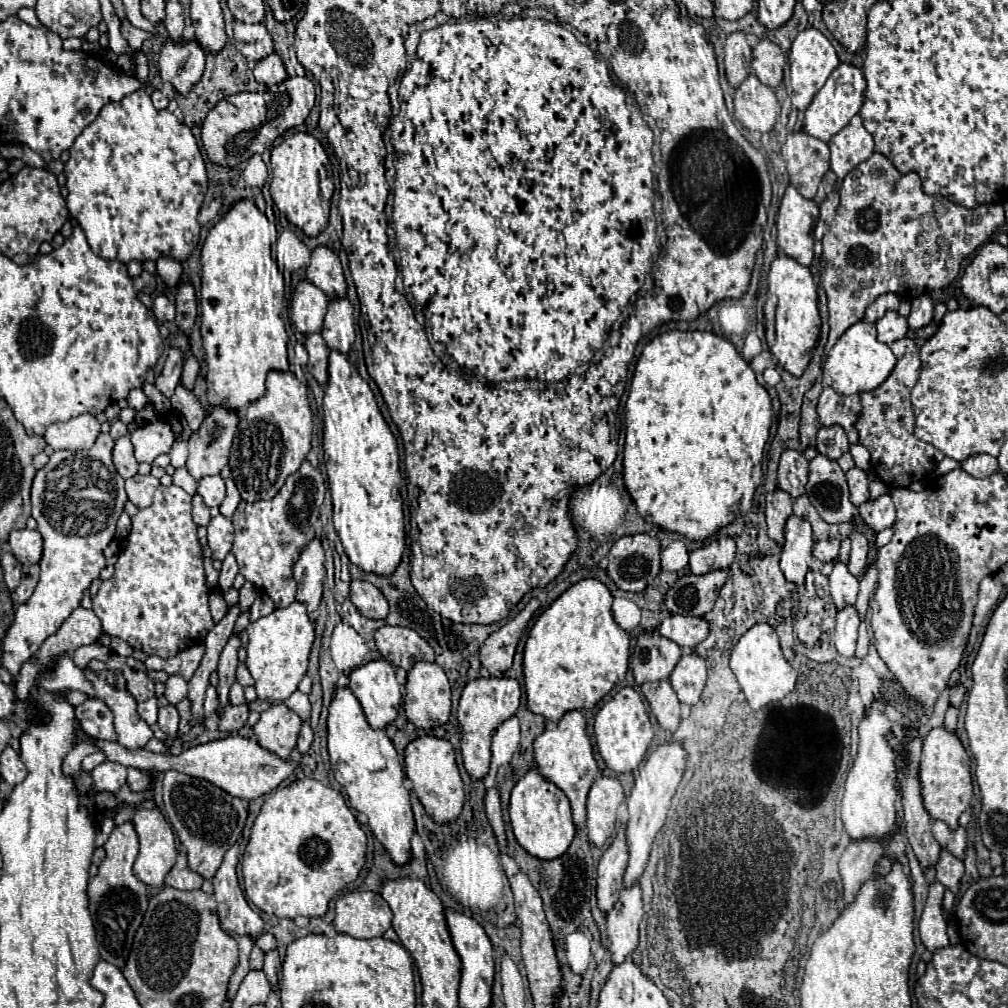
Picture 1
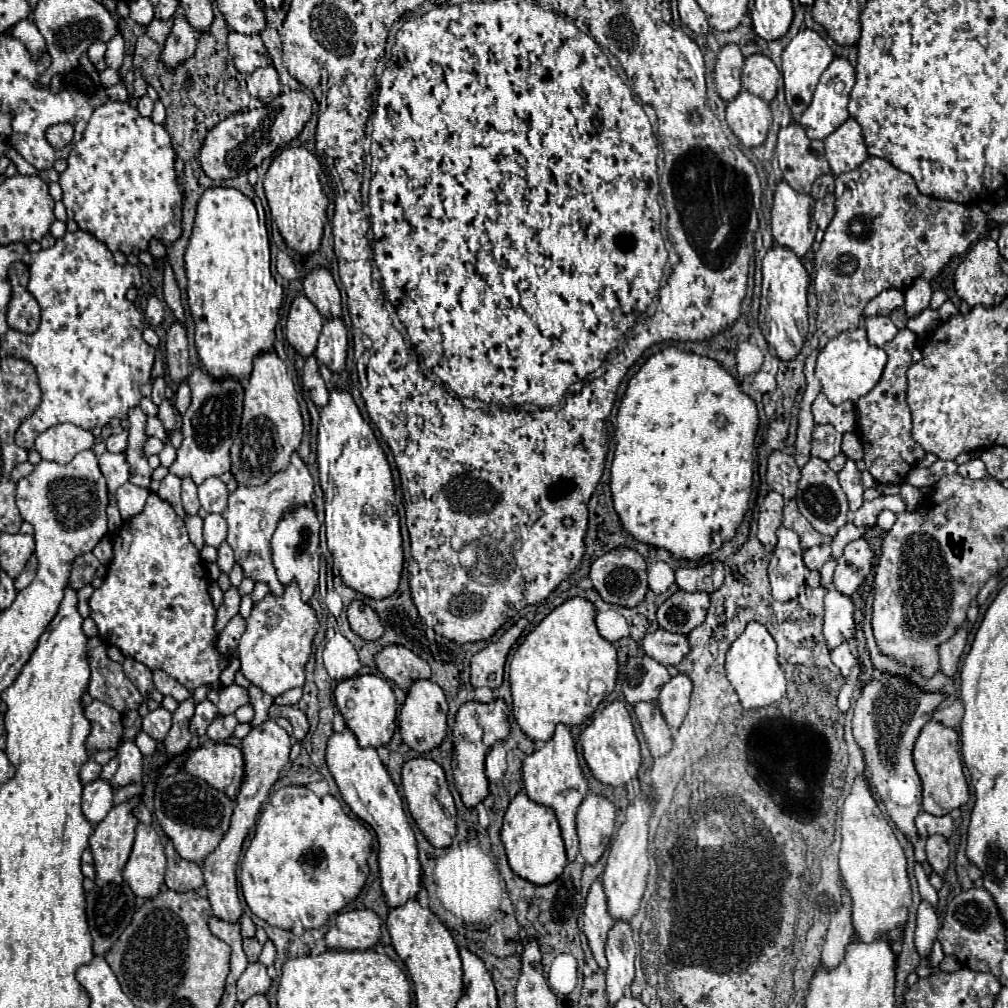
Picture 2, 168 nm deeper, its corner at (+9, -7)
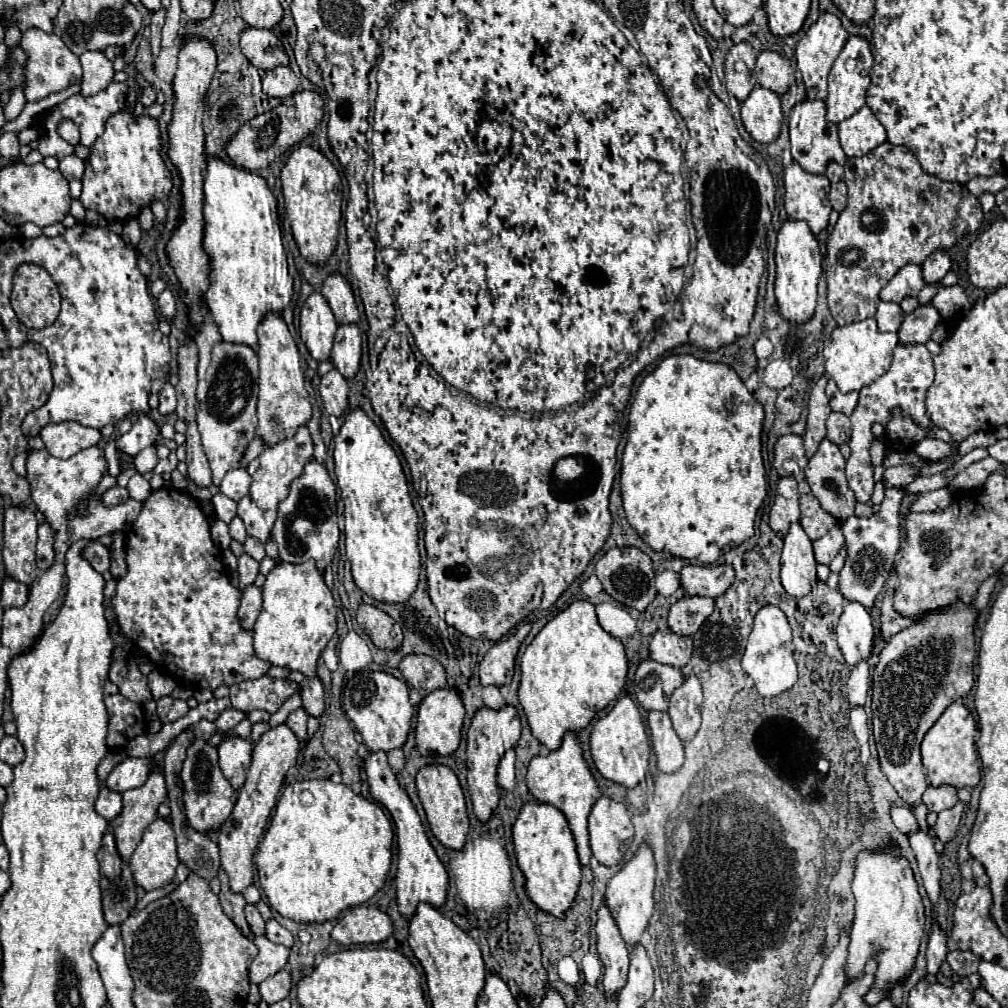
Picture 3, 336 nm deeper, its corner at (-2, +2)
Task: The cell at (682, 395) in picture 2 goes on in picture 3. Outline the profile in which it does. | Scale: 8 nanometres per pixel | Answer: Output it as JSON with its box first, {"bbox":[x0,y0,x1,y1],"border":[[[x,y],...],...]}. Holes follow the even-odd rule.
{"bbox":[620,355,766,565],"border":[[[670,355],[666,357],[644,381],[640,383],[636,397],[630,407],[630,417],[628,417],[628,441],[622,453],[622,469],[620,469],[620,489],[622,489],[622,503],[626,511],[628,523],[638,531],[638,535],[654,549],[654,551],[668,551],[674,557],[682,559],[696,559],[702,565],[714,563],[720,553],[726,549],[726,545],[742,543],[754,535],[754,519],[756,513],[766,497],[766,473],[764,473],[764,462],[762,453],[762,429],[764,425],[764,409],[762,405],[754,399],[754,395],[746,389],[744,381],[738,377],[738,373],[718,361],[706,361],[698,359],[694,355]]]}

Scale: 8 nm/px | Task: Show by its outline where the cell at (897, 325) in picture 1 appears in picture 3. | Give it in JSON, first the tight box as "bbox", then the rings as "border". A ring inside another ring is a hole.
{"bbox":[876,301,904,331],"border":[[[878,301],[876,307],[876,321],[878,321],[878,329],[884,331],[898,331],[902,321],[904,321],[904,311],[900,309],[898,303],[886,303],[886,301]]]}

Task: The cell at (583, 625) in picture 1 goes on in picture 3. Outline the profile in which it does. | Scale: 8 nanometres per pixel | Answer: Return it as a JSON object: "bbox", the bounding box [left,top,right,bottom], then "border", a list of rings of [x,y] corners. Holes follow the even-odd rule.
{"bbox":[518,599,628,749],"border":[[[578,599],[562,613],[558,613],[554,619],[550,619],[542,627],[542,631],[532,639],[532,643],[526,647],[522,655],[520,671],[522,679],[518,687],[518,699],[532,729],[532,735],[548,749],[558,749],[562,743],[562,735],[566,731],[576,733],[584,729],[598,711],[602,711],[608,703],[612,703],[620,695],[626,683],[628,665],[624,645],[600,627],[596,607],[588,599]]]}

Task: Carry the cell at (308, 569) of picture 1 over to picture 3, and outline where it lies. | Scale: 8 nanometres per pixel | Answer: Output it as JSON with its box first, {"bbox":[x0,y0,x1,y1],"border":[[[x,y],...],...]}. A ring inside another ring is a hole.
{"bbox":[272,459,338,571],"border":[[[316,459],[304,467],[304,473],[290,485],[290,495],[278,507],[278,519],[272,529],[272,539],[278,545],[280,559],[286,563],[316,561],[316,567],[324,571],[338,547],[338,517],[336,517],[336,487],[328,477],[328,471]]]}

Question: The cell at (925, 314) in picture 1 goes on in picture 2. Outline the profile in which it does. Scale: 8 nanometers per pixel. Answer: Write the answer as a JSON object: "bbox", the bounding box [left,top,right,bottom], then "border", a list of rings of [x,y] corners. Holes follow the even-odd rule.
{"bbox":[905,278,933,316],"border":[[[917,278],[917,282],[913,282],[913,286],[909,286],[909,290],[905,290],[907,316],[917,316],[923,308],[927,308],[931,294],[933,294],[933,290],[931,290],[929,280]]]}

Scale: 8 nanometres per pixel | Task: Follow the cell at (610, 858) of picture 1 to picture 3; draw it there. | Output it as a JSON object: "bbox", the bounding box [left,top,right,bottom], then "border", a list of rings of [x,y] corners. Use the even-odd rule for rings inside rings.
{"bbox":[596,905,628,995],"border":[[[606,905],[598,909],[596,921],[598,935],[598,955],[604,963],[604,991],[606,995],[618,993],[624,987],[628,975],[628,945],[620,937],[616,921]]]}

